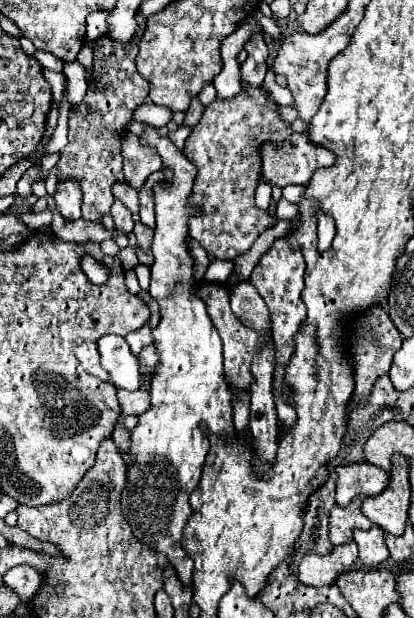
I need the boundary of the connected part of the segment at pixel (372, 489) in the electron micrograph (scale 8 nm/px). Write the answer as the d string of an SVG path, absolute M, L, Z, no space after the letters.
M368 461L336 467L336 503L340 507L350 505L352 497L372 497L382 493L388 485L388 473Z

